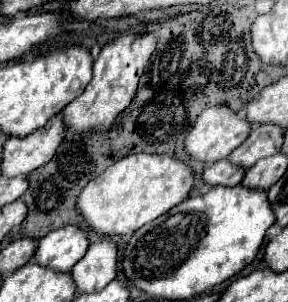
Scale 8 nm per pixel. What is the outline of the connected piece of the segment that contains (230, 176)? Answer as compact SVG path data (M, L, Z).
M223 159L223 161L217 161L217 163L209 165L209 167L205 167L201 179L203 179L203 183L207 183L211 187L215 187L215 185L231 187L231 185L241 183L243 173L245 173L243 167L235 167L227 159Z

